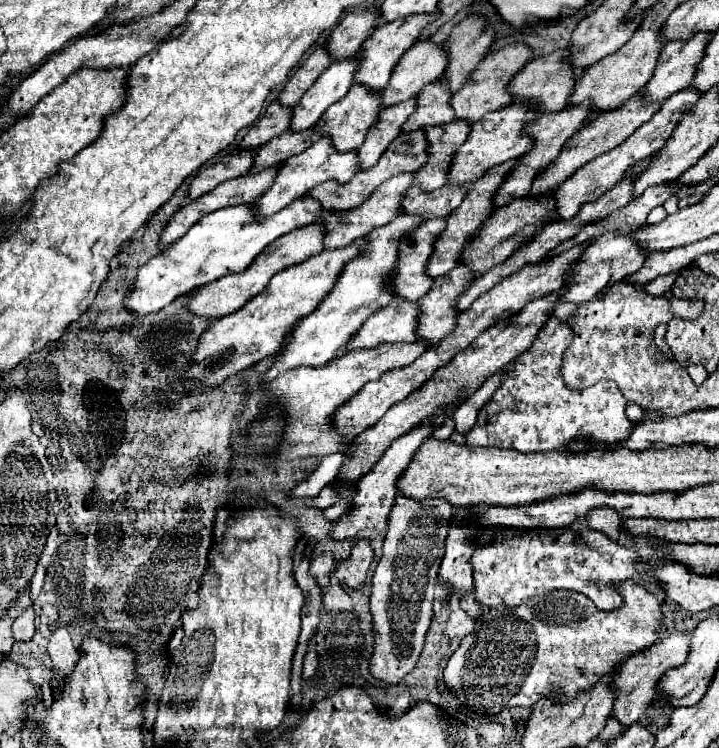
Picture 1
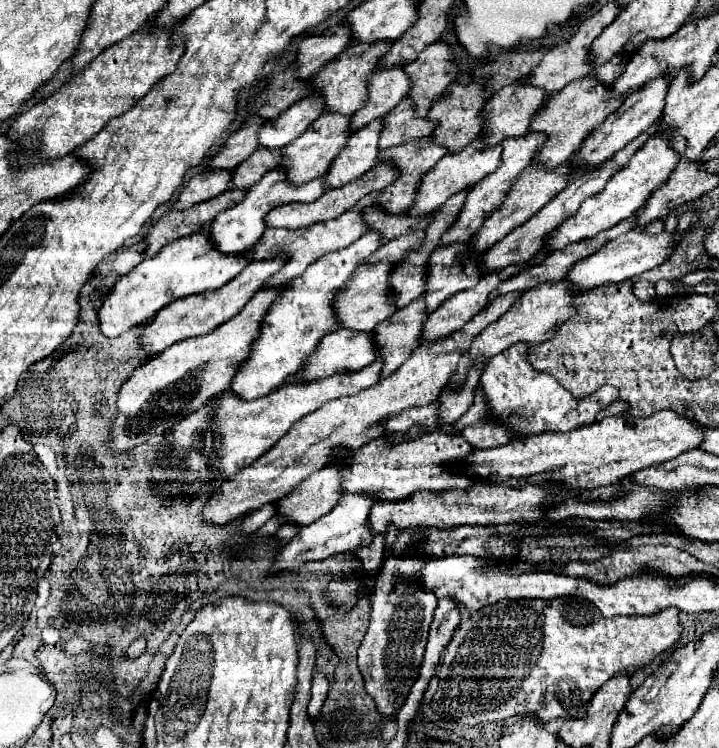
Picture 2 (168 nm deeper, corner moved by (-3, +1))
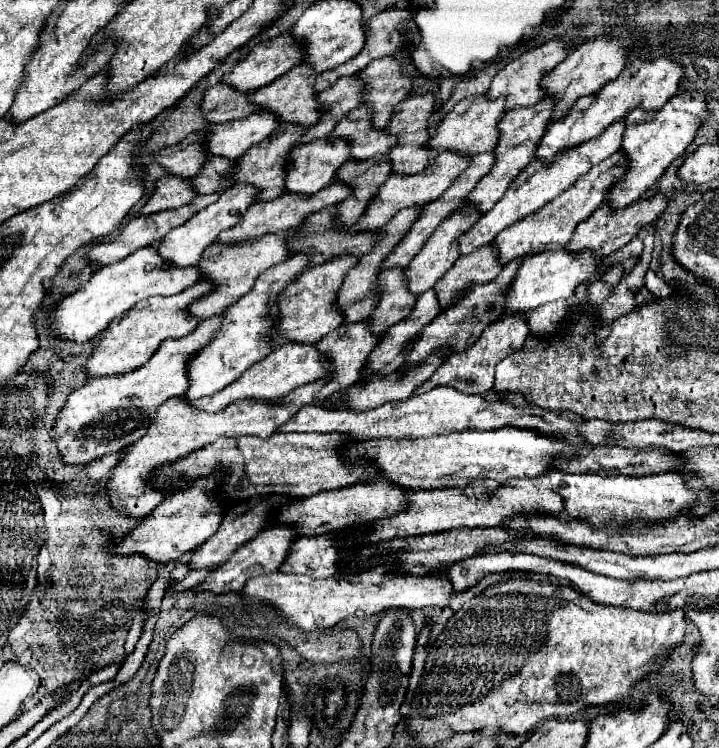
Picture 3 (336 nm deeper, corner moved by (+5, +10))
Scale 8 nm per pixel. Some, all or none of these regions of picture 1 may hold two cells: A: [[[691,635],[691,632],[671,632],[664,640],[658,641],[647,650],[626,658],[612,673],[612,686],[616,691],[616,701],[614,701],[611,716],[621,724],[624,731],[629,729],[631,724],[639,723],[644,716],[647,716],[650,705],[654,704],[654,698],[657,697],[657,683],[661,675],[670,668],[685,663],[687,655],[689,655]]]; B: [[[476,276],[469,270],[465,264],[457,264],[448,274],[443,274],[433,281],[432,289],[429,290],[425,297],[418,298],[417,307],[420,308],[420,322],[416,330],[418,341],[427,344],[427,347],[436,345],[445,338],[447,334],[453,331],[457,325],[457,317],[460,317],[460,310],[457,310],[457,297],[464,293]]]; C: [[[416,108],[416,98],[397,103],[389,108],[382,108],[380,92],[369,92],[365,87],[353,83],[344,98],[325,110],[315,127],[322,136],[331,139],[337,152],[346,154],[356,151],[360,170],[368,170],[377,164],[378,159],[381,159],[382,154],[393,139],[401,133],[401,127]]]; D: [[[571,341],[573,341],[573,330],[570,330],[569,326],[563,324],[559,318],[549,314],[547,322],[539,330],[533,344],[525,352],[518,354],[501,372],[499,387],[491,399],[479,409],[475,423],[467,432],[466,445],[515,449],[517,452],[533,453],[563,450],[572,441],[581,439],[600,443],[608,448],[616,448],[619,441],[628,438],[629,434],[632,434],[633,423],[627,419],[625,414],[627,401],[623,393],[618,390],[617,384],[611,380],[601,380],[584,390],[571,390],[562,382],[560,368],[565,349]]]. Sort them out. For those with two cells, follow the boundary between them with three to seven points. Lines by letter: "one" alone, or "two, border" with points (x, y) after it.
A: one
B: one
C: two, border (382, 108), (376, 115), (376, 120), (368, 128), (364, 140), (356, 150)
D: one

